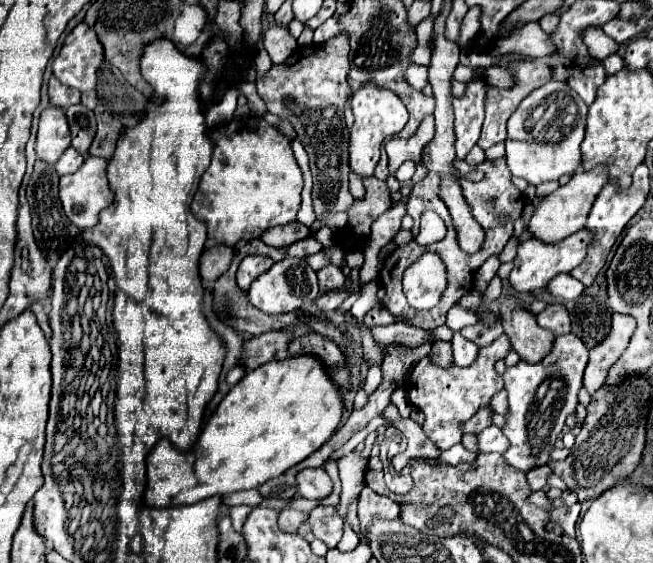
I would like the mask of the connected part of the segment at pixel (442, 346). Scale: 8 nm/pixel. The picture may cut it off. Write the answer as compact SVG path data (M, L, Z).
M433 341L431 351L429 351L429 359L439 367L449 367L453 361L451 343L449 341Z

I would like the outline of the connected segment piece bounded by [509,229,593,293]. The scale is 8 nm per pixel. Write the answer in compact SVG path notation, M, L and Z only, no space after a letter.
M581 229L569 237L565 237L563 241L559 243L543 243L539 239L529 239L525 243L519 245L517 249L517 257L513 259L515 267L509 275L509 281L513 285L513 289L517 293L531 293L535 289L541 289L545 287L555 275L563 273L563 271L573 271L575 267L579 267L579 263L583 263L585 255L587 255L587 247L591 245L591 237L593 233L589 229Z

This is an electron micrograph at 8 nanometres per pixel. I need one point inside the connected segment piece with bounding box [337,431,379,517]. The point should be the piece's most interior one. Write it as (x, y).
(352, 467)

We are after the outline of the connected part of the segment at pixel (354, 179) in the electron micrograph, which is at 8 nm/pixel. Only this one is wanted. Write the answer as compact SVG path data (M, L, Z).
M351 173L349 175L349 189L351 189L351 195L355 199L363 197L365 195L365 189L363 189L363 183L361 183L361 177L357 173Z

